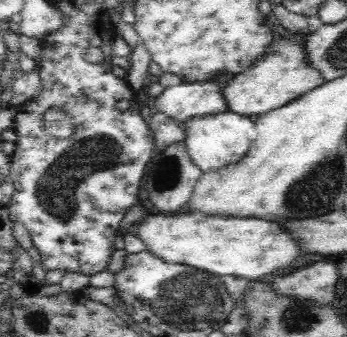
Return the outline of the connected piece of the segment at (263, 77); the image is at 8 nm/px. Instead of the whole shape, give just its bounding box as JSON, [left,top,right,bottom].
[223,27,326,116]

